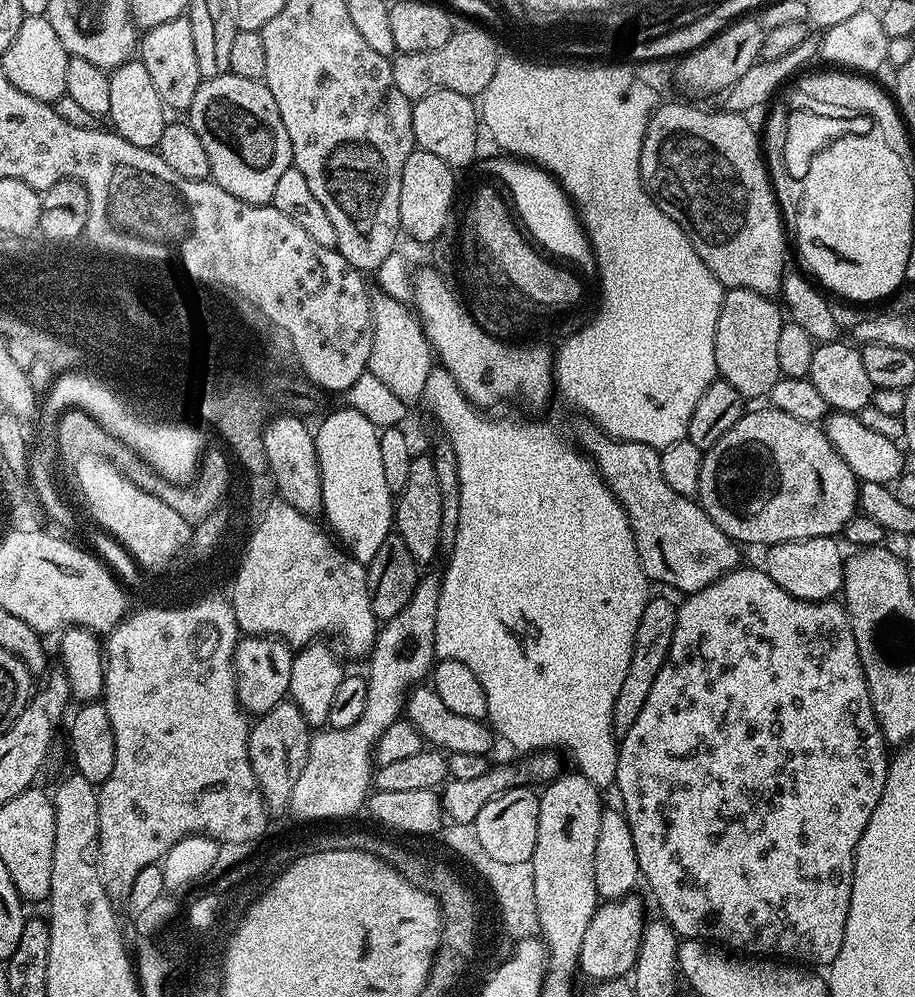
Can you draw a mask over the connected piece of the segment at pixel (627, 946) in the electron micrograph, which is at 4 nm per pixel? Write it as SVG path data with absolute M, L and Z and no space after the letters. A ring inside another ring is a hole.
M629 894L620 900L603 901L597 907L594 918L590 918L590 926L586 926L586 934L582 934L578 965L579 971L589 976L589 981L616 979L635 969L646 923L644 904L638 897L639 895Z

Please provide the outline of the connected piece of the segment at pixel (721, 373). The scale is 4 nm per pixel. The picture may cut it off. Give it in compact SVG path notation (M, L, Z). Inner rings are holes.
M729 288L718 314L714 334L714 358L719 379L730 382L738 394L749 401L767 397L782 379L778 366L778 334L782 334L785 317L771 295L745 288Z

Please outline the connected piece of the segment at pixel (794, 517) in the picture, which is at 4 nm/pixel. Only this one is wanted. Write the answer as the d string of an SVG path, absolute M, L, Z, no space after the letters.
M771 406L756 408L753 412L752 409L745 411L744 415L738 418L738 422L734 422L734 426L730 426L730 430L726 434L722 434L722 438L718 438L718 442L714 442L712 448L704 452L704 461L700 471L698 503L703 508L704 513L728 535L728 538L736 541L737 545L740 546L745 546L744 544L771 546L791 540L814 538L815 536L839 537L847 524L857 515L859 498L860 484L856 476L850 470L850 466L846 466L842 454L838 454L838 450L834 450L834 446L828 441L823 427L802 422L802 418L794 418L794 414L786 414Z

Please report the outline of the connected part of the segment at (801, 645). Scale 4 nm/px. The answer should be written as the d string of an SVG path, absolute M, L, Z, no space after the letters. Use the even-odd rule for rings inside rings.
M737 566L727 572L722 578L715 580L710 586L685 595L684 605L681 603L676 610L676 629L670 646L670 654L658 670L658 678L654 678L654 686L650 686L650 694L646 703L642 705L634 726L619 741L618 744L618 766L616 767L615 791L620 791L622 811L628 819L630 834L634 838L634 850L638 854L638 866L643 883L648 883L656 904L660 907L659 915L671 926L677 937L685 940L706 940L715 942L728 950L735 950L740 954L751 954L756 958L779 958L784 962L799 962L804 966L816 966L812 964L824 964L831 966L834 958L842 950L842 938L846 930L846 918L850 910L850 894L852 893L852 867L856 861L856 847L866 830L866 822L870 822L870 814L874 814L874 806L878 806L878 798L882 798L882 790L886 786L886 774L890 763L890 748L884 743L884 735L874 718L874 710L870 702L870 690L866 682L866 674L862 670L862 662L858 658L858 646L854 642L852 627L848 621L848 614L844 610L843 603L835 599L830 600L799 600L794 598L774 578L770 578L763 567L744 568Z

